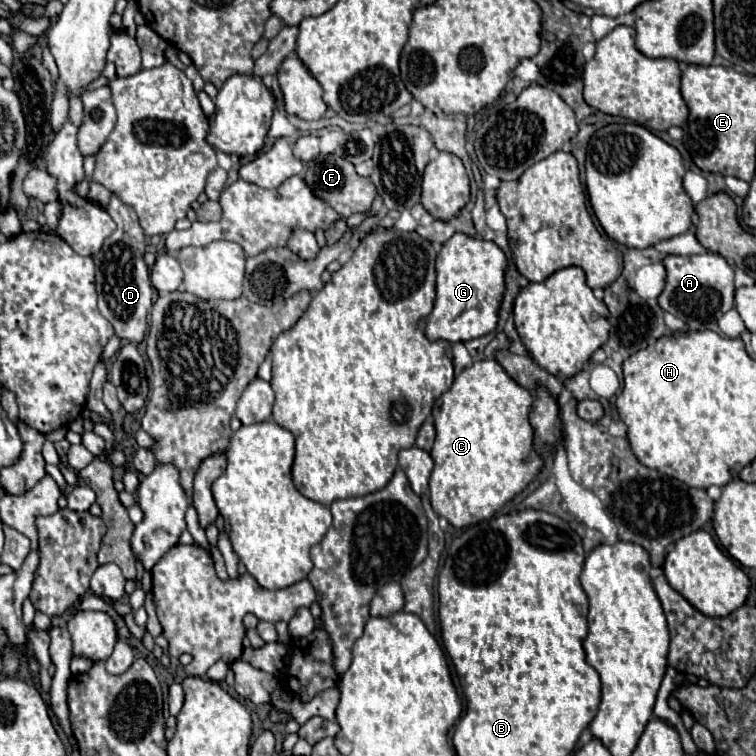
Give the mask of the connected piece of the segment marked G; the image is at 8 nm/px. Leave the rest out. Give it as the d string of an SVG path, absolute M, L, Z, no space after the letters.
M454 234L436 260L436 302L426 324L428 340L466 342L492 332L498 324L498 310L506 290L506 256L488 240L468 234Z

